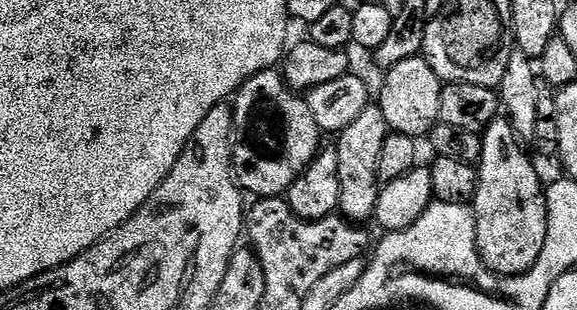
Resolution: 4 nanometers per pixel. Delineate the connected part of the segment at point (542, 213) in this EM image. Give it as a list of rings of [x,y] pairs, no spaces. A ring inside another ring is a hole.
[[[498,116],[481,135],[483,152],[477,167],[477,191],[471,203],[473,215],[477,218],[477,251],[481,263],[492,274],[503,278],[514,278],[517,274],[526,274],[539,260],[539,252],[543,252],[543,244],[547,240],[547,220],[549,219],[549,204],[547,190],[541,187],[541,178],[524,150],[523,139],[515,132],[508,118]]]

